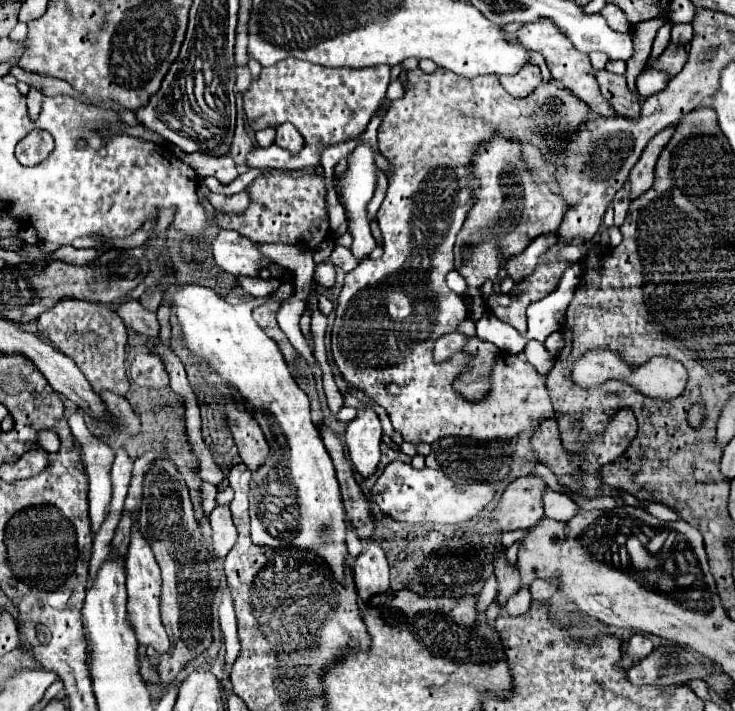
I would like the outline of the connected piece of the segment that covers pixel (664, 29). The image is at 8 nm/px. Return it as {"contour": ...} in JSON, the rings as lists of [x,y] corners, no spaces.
{"contour":[[[665,23],[657,32],[655,40],[652,46],[652,52],[650,55],[650,59],[656,58],[662,54],[667,45],[671,41],[671,29],[674,23]]]}

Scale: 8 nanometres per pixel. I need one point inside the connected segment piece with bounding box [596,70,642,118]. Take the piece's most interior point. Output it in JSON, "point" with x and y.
{"point":[613,87]}

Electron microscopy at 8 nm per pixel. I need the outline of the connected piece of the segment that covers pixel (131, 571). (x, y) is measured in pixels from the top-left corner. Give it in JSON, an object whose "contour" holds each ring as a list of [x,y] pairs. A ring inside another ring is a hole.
{"contour":[[[134,524],[132,530],[132,542],[128,548],[128,558],[126,558],[126,588],[128,588],[128,624],[134,630],[138,644],[142,646],[152,646],[156,652],[164,654],[170,648],[168,634],[164,630],[162,618],[160,618],[160,570],[154,558],[154,552],[150,550],[148,542],[140,536],[138,524]]]}

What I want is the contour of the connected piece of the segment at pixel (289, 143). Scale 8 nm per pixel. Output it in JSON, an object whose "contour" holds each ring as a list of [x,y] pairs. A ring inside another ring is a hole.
{"contour":[[[282,124],[280,128],[276,128],[276,144],[280,148],[286,148],[290,152],[300,152],[304,146],[304,138],[300,136],[300,132],[296,130],[294,124]]]}

